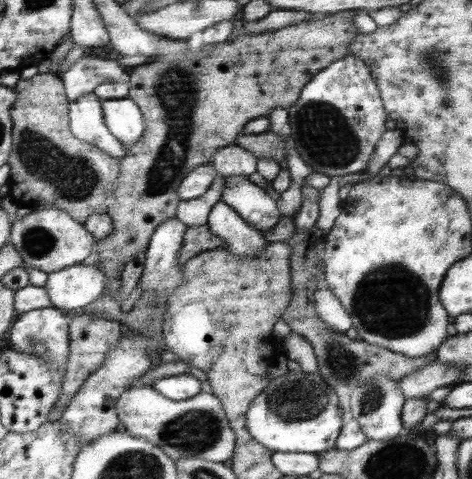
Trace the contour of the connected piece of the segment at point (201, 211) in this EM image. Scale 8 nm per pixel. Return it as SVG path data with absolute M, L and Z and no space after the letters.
M221 175L215 176L207 192L199 198L180 201L175 219L186 227L199 226L206 222L212 204L220 200L224 184Z

